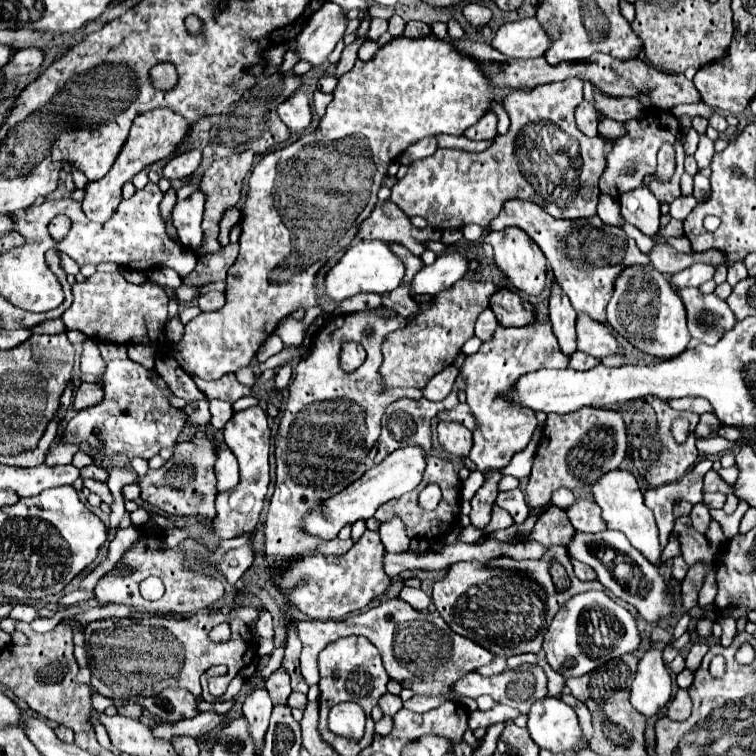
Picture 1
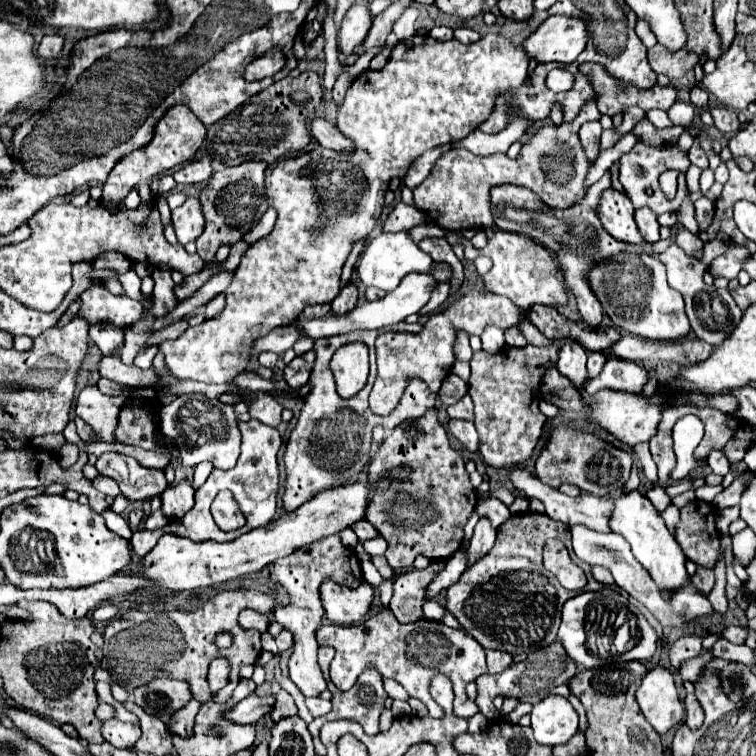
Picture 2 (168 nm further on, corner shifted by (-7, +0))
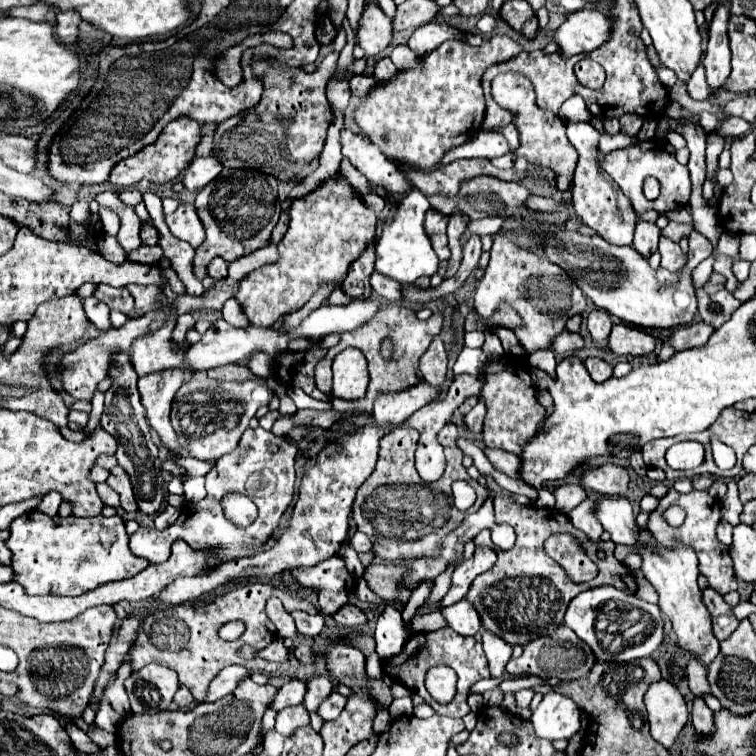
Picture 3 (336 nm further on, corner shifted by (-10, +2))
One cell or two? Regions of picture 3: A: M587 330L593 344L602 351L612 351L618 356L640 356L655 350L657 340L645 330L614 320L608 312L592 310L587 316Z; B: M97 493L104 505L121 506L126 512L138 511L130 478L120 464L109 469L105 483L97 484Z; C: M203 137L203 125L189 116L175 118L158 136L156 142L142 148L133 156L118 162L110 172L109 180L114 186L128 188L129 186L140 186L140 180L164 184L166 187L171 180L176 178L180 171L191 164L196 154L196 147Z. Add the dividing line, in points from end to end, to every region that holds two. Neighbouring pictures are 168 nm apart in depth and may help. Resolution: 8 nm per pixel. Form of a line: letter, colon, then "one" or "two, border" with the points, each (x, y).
A: two, border (614, 321), (607, 335), (606, 346), (609, 350)
B: two, border (104, 483), (107, 483), (118, 494), (120, 505)
C: one

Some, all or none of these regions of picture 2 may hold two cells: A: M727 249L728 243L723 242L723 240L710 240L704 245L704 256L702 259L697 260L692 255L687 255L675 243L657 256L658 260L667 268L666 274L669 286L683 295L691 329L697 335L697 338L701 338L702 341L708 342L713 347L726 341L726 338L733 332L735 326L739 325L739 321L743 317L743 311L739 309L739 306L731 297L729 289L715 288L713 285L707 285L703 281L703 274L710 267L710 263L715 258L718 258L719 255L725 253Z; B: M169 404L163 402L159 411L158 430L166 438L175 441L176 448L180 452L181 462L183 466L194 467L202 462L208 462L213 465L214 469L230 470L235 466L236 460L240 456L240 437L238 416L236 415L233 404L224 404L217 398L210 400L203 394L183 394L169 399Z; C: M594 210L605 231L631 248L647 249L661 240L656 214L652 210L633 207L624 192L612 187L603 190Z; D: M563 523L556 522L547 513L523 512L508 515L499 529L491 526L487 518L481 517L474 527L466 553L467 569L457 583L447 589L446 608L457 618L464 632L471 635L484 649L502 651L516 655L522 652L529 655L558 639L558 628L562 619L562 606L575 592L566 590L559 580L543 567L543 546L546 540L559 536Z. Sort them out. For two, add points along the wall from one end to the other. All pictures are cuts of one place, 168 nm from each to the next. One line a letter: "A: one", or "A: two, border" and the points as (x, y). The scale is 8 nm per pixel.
A: one
B: one
C: two, border (636, 209), (633, 215), (636, 228), (642, 239), (649, 246)
D: two, border (496, 529), (493, 546), (485, 555), (467, 568)

